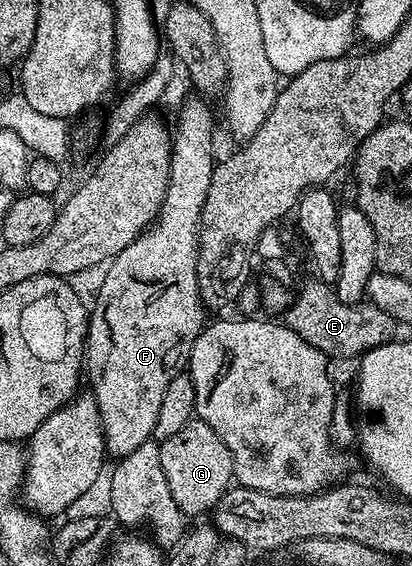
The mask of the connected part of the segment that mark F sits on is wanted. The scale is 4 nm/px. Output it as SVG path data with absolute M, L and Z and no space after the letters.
M191 95L192 98L188 99L182 106L180 114L178 116L178 122L172 132L173 143L172 143L172 154L171 154L171 176L168 178L168 186L166 196L163 198L163 204L160 205L160 210L156 216L155 221L144 230L138 237L135 238L130 244L126 246L112 259L105 267L105 272L98 292L96 294L96 300L92 307L89 315L88 335L85 338L85 371L86 378L90 380L91 393L96 403L99 406L100 422L103 424L103 436L105 451L109 457L119 460L125 458L130 452L134 452L138 446L144 442L149 441L152 438L152 432L154 423L158 420L159 405L162 404L163 393L166 392L166 387L170 380L176 373L181 371L182 367L187 365L187 361L191 355L193 340L203 330L206 319L206 308L202 302L200 296L199 282L197 278L197 260L199 258L200 248L200 224L201 224L201 210L204 207L206 194L210 188L210 181L213 175L213 168L216 163L216 156L214 156L214 146L212 144L214 140L214 118L207 102L203 97L199 95Z

